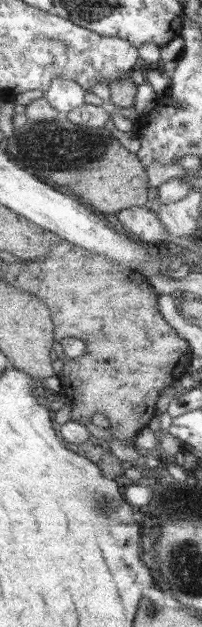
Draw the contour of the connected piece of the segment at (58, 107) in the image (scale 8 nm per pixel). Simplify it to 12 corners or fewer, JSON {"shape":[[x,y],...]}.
{"shape":[[57,78],[45,97],[65,118],[85,104],[87,90]]}

